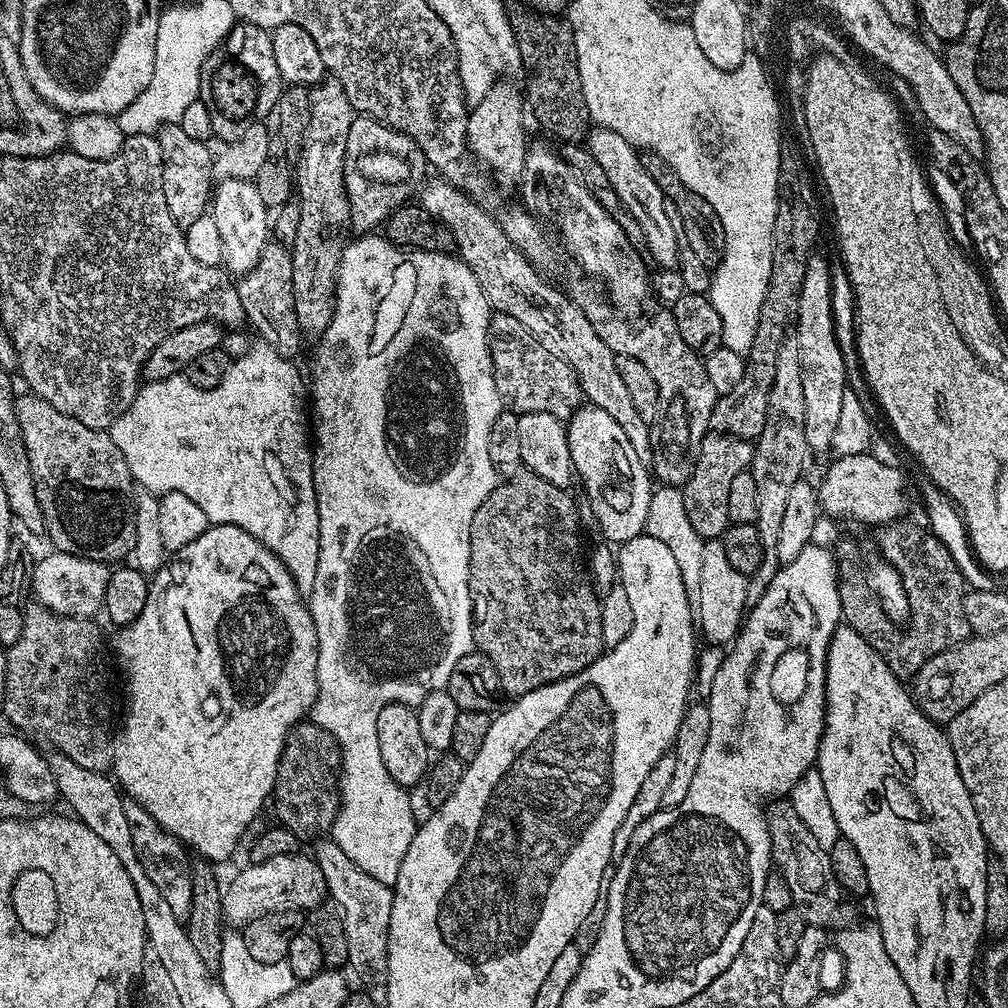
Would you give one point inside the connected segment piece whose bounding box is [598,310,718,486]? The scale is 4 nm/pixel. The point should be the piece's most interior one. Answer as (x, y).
(686, 398)

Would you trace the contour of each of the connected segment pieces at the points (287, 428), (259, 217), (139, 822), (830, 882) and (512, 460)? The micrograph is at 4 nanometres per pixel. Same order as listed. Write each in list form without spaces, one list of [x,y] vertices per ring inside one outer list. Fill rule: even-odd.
[[[260,342],[257,348],[252,348],[249,352],[244,352],[239,357],[233,359],[230,370],[218,386],[210,390],[202,390],[194,386],[184,375],[171,376],[165,380],[154,380],[145,383],[137,392],[134,402],[130,405],[115,422],[112,423],[110,435],[114,446],[122,450],[122,458],[126,458],[126,466],[130,470],[133,481],[143,491],[153,494],[163,494],[165,492],[177,492],[186,494],[186,498],[191,498],[200,509],[202,514],[206,514],[209,525],[213,524],[233,524],[246,534],[258,538],[262,546],[266,546],[283,562],[286,570],[292,575],[292,581],[298,586],[301,596],[307,598],[314,590],[314,577],[318,574],[318,506],[316,505],[316,495],[314,494],[314,478],[312,477],[312,449],[310,443],[310,412],[306,407],[306,380],[300,377],[300,372],[295,368],[293,361],[281,354],[271,345]]]
[[[222,180],[215,185],[210,201],[210,214],[222,237],[220,264],[233,277],[245,276],[258,266],[260,255],[270,242],[270,209],[262,202],[251,180]]]
[[[125,799],[126,823],[130,826],[130,838],[134,841],[134,850],[138,854],[138,862],[142,864],[146,875],[154,885],[158,886],[161,896],[166,898],[171,913],[181,922],[187,921],[192,901],[192,865],[185,845],[174,838],[138,802]],[[188,855],[188,856],[187,856]]]
[[[780,798],[773,804],[776,805],[772,809],[769,807],[766,812],[772,863],[775,871],[780,872],[790,885],[792,907],[798,910],[798,914],[802,914],[805,925],[813,924],[829,930],[852,927],[858,920],[857,901],[838,882],[834,866],[830,866],[828,849],[818,846],[818,841],[814,839],[814,834],[810,834],[806,822],[794,814],[791,802]]]
[[[493,311],[492,321],[488,327],[488,345],[492,359],[492,377],[498,386],[498,394],[501,401],[507,407],[509,404],[514,410],[512,413],[502,410],[498,418],[495,419],[492,427],[492,442],[489,447],[490,460],[498,468],[503,468],[503,466],[512,468],[519,463],[521,456],[521,450],[515,440],[515,413],[554,414],[554,418],[567,422],[571,420],[577,408],[581,407],[582,393],[576,371],[570,366],[566,366],[566,362],[562,362],[562,358],[550,354],[550,350],[546,350],[546,346],[542,346],[534,338],[534,334],[530,334],[530,330],[526,330],[526,326],[522,326],[522,322],[518,322],[518,318],[514,318],[509,312]]]

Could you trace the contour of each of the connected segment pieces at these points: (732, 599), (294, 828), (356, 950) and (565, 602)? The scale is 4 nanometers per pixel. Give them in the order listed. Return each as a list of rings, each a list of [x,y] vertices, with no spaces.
[[[705,540],[704,549],[702,550],[702,582],[699,587],[698,602],[694,606],[694,616],[698,621],[698,632],[709,645],[728,646],[735,641],[736,636],[740,633],[740,625],[744,623],[746,609],[749,607],[746,598],[746,586],[748,577],[742,575],[734,566],[730,566],[730,561],[726,558],[726,550],[719,540]]]
[[[311,722],[292,727],[278,762],[276,787],[276,816],[283,827],[289,828],[301,841],[311,841],[327,833],[336,821],[340,809],[340,743],[330,734]]]
[[[331,838],[315,841],[314,859],[326,878],[328,896],[336,905],[342,918],[342,930],[346,930],[348,943],[347,967],[364,984],[383,985],[388,978],[388,931],[390,930],[390,910],[392,909],[392,888],[370,878],[366,870],[354,866],[350,858]]]
[[[527,470],[513,471],[509,480],[501,479],[496,489],[474,510],[474,522],[470,522],[470,570],[468,585],[472,591],[472,642],[475,651],[486,654],[490,662],[494,662],[494,670],[498,670],[498,679],[502,682],[505,697],[515,698],[530,694],[530,690],[538,690],[543,684],[555,680],[565,680],[590,666],[606,649],[602,642],[602,610],[601,597],[598,595],[586,563],[586,552],[580,549],[580,512],[572,501],[572,492],[559,488],[546,478],[538,478],[538,474]]]

